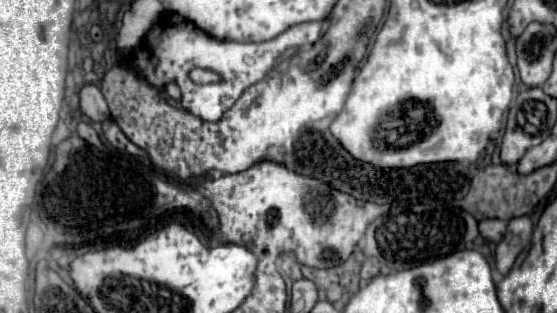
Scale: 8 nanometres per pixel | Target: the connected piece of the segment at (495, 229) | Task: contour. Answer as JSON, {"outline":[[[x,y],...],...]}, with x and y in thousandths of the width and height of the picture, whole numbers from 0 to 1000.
{"outline":[[[867,700],[860,706],[860,744],[878,770],[899,770],[903,744],[910,738],[910,712],[899,700]]]}

